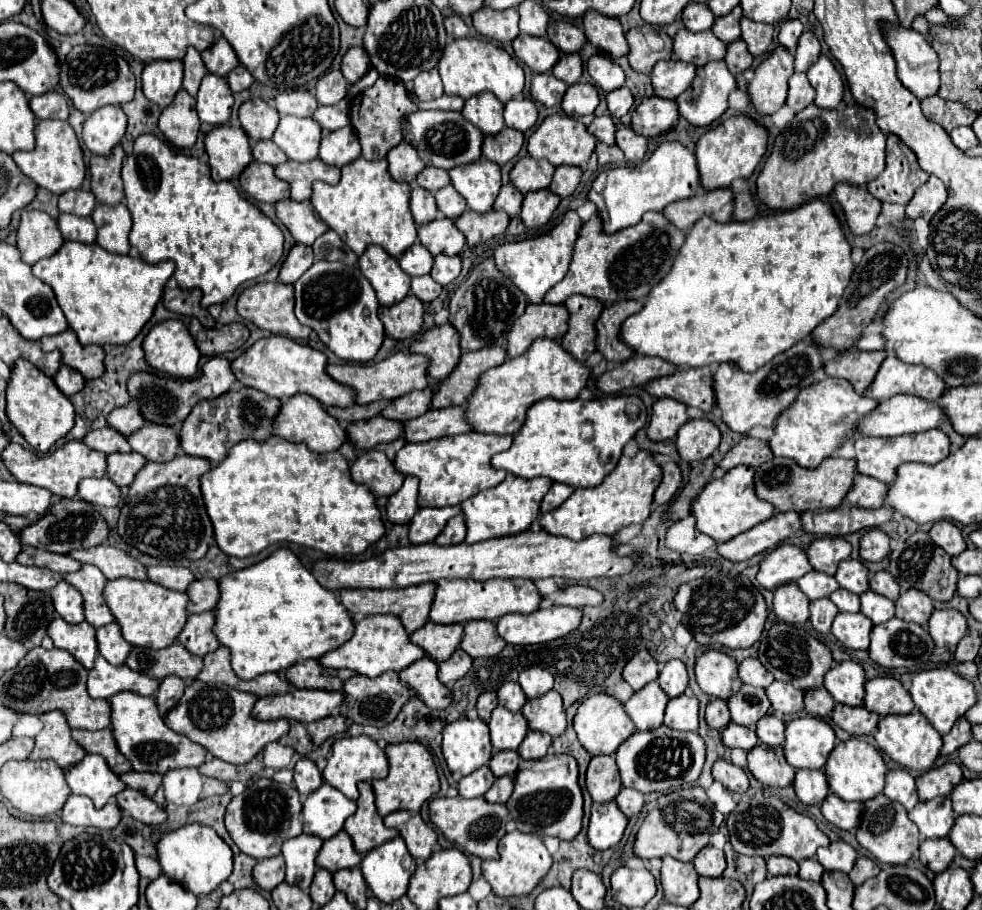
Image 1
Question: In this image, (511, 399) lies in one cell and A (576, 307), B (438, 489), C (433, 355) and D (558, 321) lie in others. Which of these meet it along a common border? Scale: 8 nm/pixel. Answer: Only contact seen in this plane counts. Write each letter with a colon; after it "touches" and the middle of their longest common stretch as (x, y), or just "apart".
A: touches (570, 353)
B: touches (490, 433)
C: apart
D: touches (530, 345)

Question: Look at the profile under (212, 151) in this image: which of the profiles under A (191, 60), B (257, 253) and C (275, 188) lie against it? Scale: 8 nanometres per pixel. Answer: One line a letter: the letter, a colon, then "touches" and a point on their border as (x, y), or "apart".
A: apart
B: touches (212, 176)
C: touches (246, 166)

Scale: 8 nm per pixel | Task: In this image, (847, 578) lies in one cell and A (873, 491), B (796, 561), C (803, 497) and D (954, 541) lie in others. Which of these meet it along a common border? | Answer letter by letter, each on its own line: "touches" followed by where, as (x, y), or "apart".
A: apart
B: apart
C: apart
D: apart

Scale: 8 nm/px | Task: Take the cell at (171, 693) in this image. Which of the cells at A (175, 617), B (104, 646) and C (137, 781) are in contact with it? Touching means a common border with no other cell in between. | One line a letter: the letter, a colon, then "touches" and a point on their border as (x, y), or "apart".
A: apart
B: apart
C: apart

